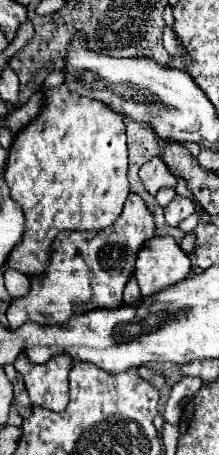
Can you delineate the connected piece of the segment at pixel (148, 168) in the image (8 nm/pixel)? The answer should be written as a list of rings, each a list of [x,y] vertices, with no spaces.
[[[153,157],[149,163],[145,163],[139,169],[139,177],[151,195],[155,195],[161,187],[177,187],[177,179],[169,173],[167,165],[159,157]]]

